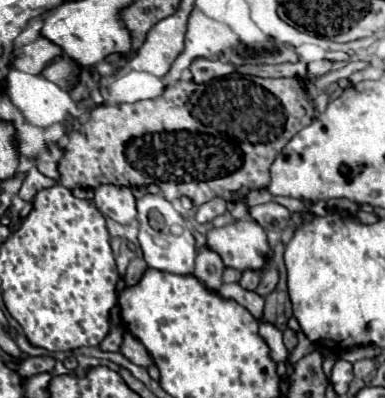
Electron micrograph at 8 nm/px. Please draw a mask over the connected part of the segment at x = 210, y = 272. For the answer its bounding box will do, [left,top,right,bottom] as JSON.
[195,246,225,290]

